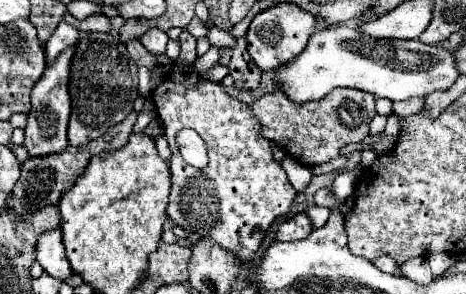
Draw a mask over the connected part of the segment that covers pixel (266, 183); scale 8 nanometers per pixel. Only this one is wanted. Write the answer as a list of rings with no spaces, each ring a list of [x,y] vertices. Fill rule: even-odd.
[[[166,77],[158,89],[152,95],[156,103],[158,117],[162,119],[164,125],[164,137],[168,139],[168,145],[172,149],[172,159],[170,159],[170,177],[172,177],[172,189],[170,189],[170,203],[168,203],[168,217],[180,225],[182,229],[188,231],[190,239],[206,237],[210,235],[214,241],[218,241],[220,247],[224,247],[230,253],[240,255],[240,261],[246,263],[254,257],[254,253],[260,249],[262,239],[270,225],[280,217],[290,213],[296,193],[294,187],[290,185],[284,169],[272,159],[270,151],[270,141],[258,137],[258,121],[254,115],[250,115],[250,107],[232,99],[230,95],[224,93],[224,87],[220,83],[212,83],[206,79],[200,79],[198,85],[178,85],[174,79]],[[184,127],[194,129],[206,149],[208,149],[208,165],[206,169],[194,169],[184,163],[184,159],[178,153],[176,147],[176,133]]]

